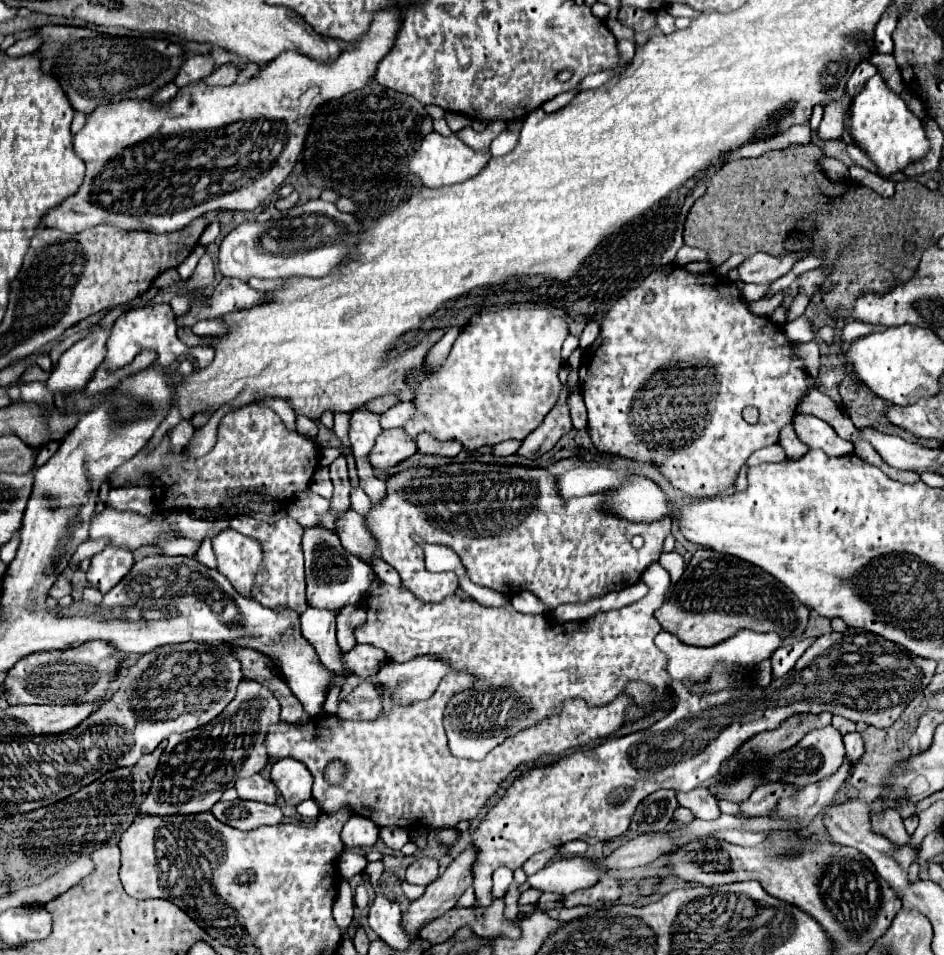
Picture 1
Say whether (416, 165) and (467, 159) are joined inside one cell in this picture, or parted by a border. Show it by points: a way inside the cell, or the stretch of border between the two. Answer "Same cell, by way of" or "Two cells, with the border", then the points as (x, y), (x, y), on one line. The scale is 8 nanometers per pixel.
Same cell, by way of (437, 170), (443, 156)

